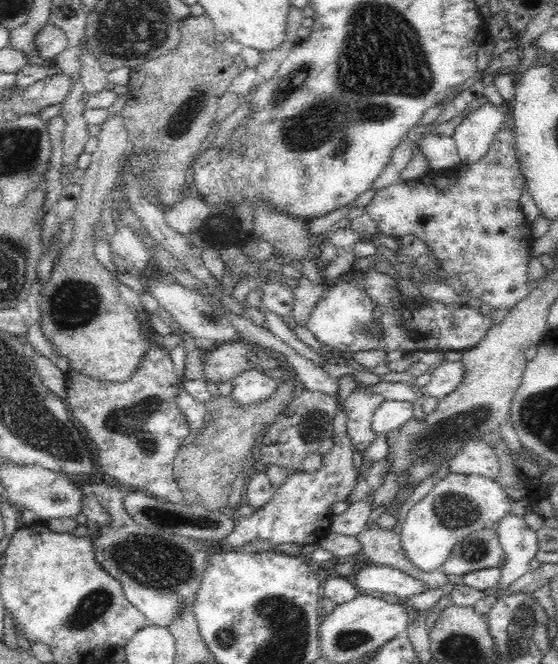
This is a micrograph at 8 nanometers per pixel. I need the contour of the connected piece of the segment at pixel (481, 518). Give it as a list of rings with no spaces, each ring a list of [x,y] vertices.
[[[450,472],[436,481],[430,492],[406,514],[401,528],[402,548],[416,568],[424,572],[440,569],[455,544],[465,536],[482,528],[491,528],[506,513],[523,517],[532,512],[531,505],[528,498],[517,501],[508,497],[494,479]]]

